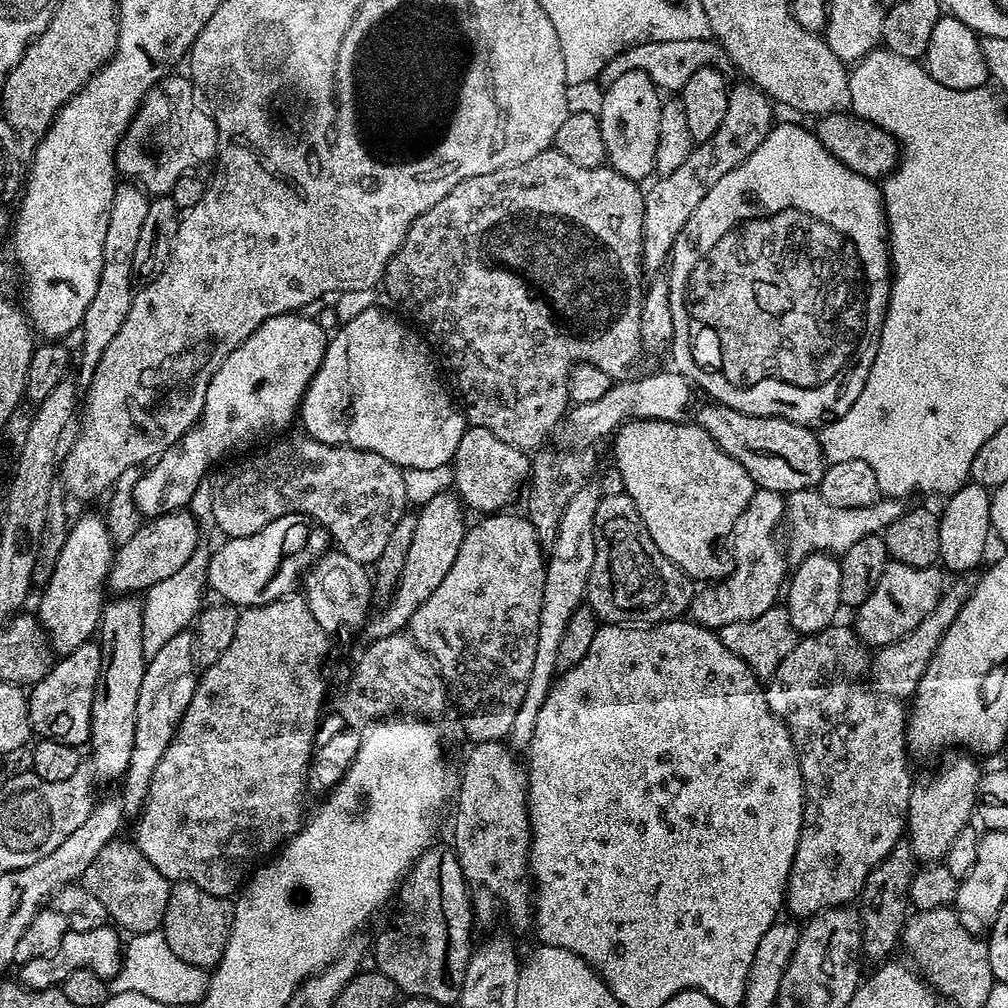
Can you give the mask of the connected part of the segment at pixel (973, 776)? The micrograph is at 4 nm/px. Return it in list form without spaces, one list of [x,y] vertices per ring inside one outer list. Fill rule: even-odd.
[[[960,754],[957,760],[944,764],[933,780],[913,783],[908,807],[906,843],[912,855],[920,862],[940,862],[948,855],[950,846],[958,834],[973,823],[976,811],[976,787],[982,775],[982,768],[975,764],[973,757]],[[972,759],[972,760],[971,760]]]

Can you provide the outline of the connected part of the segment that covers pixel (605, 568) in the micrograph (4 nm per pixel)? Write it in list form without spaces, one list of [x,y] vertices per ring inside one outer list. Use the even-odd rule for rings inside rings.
[[[624,492],[613,496],[604,494],[594,514],[594,566],[588,579],[587,607],[596,613],[597,621],[625,626],[651,626],[683,617],[692,607],[694,581],[687,576],[650,538],[642,518],[636,513],[631,498]]]

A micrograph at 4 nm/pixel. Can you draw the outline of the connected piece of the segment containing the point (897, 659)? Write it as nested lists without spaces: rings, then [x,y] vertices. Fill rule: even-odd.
[[[956,578],[945,587],[940,601],[914,626],[914,630],[908,636],[896,640],[893,644],[886,644],[875,649],[870,660],[870,684],[875,691],[882,696],[892,696],[895,700],[903,701],[911,697],[916,691],[922,674],[926,674],[926,666],[930,666],[930,658],[934,658],[934,650],[938,650],[938,642],[942,642],[944,632],[950,630],[950,624],[962,610],[962,606],[968,600],[974,587],[973,581],[968,578]]]

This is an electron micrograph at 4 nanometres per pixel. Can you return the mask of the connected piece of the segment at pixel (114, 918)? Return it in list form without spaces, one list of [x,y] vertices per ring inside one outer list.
[[[117,838],[106,846],[102,846],[102,851],[95,856],[94,862],[90,862],[90,866],[86,866],[86,874],[82,877],[82,887],[90,890],[90,894],[94,894],[94,898],[98,898],[98,902],[102,902],[102,906],[106,906],[109,921],[117,929],[128,934],[135,934],[155,932],[163,925],[166,902],[170,898],[172,884],[162,873],[154,870],[154,866],[150,866],[150,862],[146,862],[146,858],[136,848],[135,843],[128,841],[127,844],[124,838]]]

